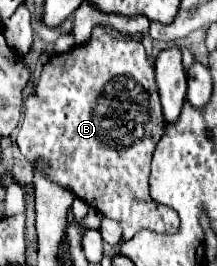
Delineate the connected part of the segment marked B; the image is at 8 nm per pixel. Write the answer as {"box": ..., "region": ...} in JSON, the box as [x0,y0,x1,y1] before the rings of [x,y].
{"box":[17,28,179,240],"region":[[[95,28],[89,42],[53,56],[43,66],[35,92],[25,99],[24,115],[17,132],[21,154],[31,164],[43,156],[51,164],[51,178],[57,184],[69,188],[91,208],[121,224],[123,240],[139,230],[153,230],[159,234],[179,232],[179,214],[173,208],[155,202],[149,194],[151,156],[163,134],[163,112],[153,78],[153,64],[145,56],[145,48],[139,40]]]}

